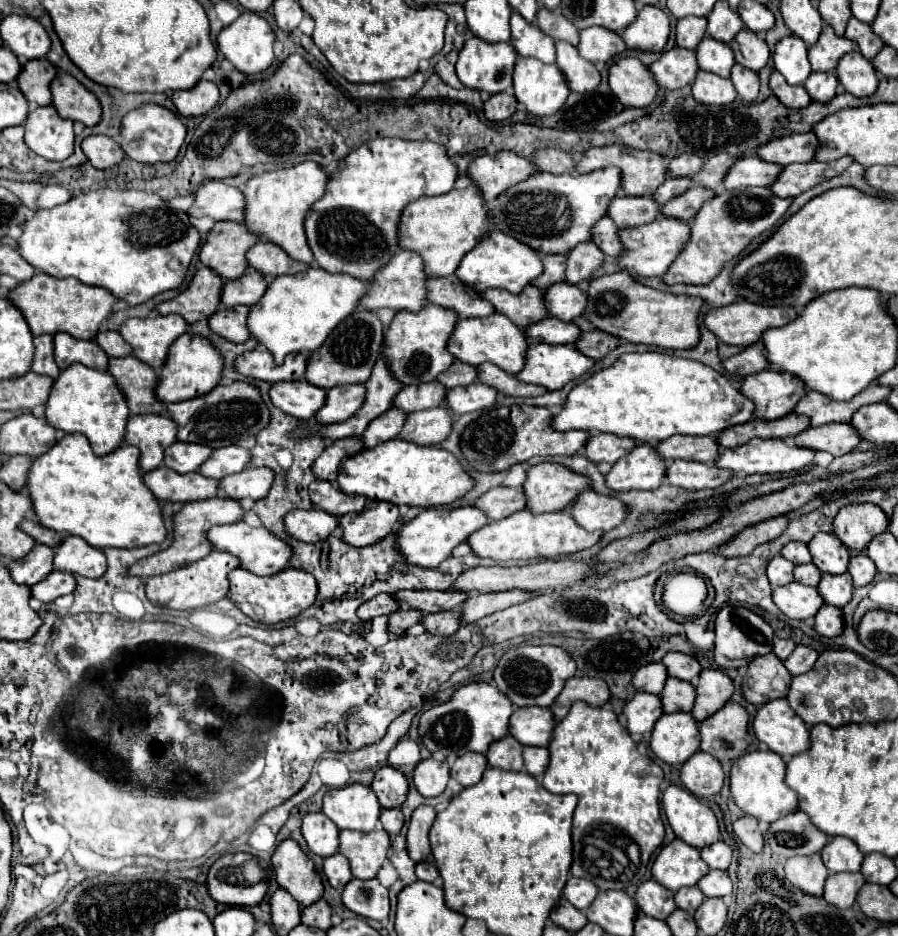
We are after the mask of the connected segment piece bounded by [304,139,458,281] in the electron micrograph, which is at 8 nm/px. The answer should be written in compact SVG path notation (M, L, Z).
M372 139L358 149L350 151L342 159L342 167L330 175L324 195L310 207L304 219L304 231L312 255L328 273L350 273L362 281L372 279L374 271L380 269L400 249L396 239L396 221L400 211L422 195L444 195L454 187L458 177L456 165L446 155L446 149L432 141L402 141L402 139Z

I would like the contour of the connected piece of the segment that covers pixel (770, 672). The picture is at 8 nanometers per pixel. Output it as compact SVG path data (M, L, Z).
M774 653L756 657L744 675L742 693L752 705L764 705L772 699L786 697L792 675Z

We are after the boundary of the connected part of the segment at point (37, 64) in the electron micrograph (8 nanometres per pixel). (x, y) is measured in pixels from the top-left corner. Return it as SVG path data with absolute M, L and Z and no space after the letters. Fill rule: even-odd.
M34 59L22 67L16 83L28 101L34 101L38 105L50 105L50 83L56 75L56 67L48 59Z

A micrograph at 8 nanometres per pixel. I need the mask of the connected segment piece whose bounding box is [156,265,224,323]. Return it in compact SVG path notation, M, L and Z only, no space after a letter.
M202 265L198 267L190 285L174 299L158 303L156 311L160 315L182 315L186 323L208 319L220 307L222 285L224 281L220 279L220 275L212 275L212 271L208 271L208 267Z

